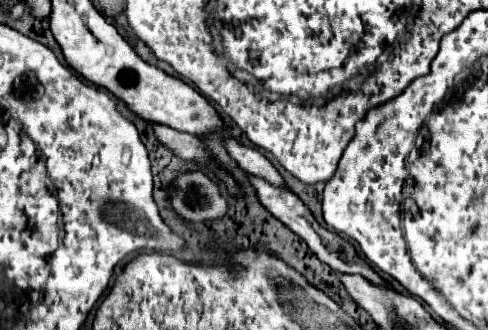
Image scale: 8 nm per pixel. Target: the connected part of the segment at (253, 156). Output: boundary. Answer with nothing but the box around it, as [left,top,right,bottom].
[223,136,285,186]

